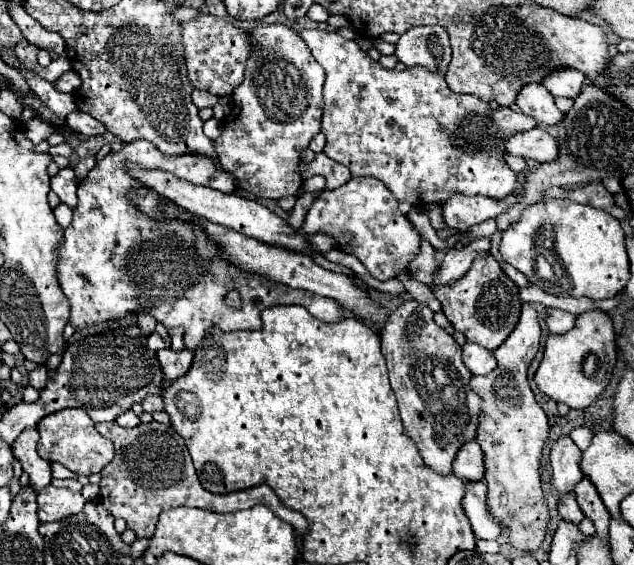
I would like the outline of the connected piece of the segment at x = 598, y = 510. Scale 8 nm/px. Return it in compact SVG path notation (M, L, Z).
M583 475L581 483L577 483L575 495L577 495L577 503L579 503L581 511L585 513L585 517L593 521L595 535L605 541L609 537L609 521L611 521L611 517L609 517L603 501L601 501L595 485L589 481L589 477Z

